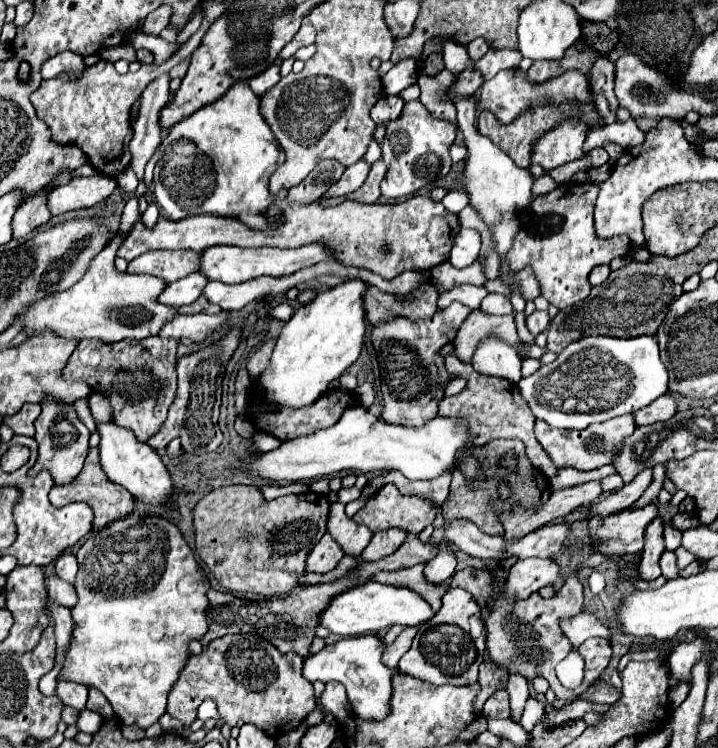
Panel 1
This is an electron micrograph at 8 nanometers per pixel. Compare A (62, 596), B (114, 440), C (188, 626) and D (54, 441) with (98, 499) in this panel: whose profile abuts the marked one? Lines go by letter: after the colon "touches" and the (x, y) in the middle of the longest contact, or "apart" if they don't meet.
A: apart
B: touches (110, 479)
C: touches (111, 523)
D: touches (79, 471)

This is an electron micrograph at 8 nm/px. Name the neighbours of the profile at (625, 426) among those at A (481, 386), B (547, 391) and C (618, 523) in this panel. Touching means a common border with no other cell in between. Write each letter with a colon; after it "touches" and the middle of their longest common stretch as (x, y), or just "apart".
A: touches (542, 446)
B: touches (581, 428)
C: apart

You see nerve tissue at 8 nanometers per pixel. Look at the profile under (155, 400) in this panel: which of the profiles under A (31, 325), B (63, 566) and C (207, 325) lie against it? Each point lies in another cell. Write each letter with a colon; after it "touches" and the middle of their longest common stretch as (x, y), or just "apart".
A: touches (118, 341)
B: apart
C: touches (168, 337)

